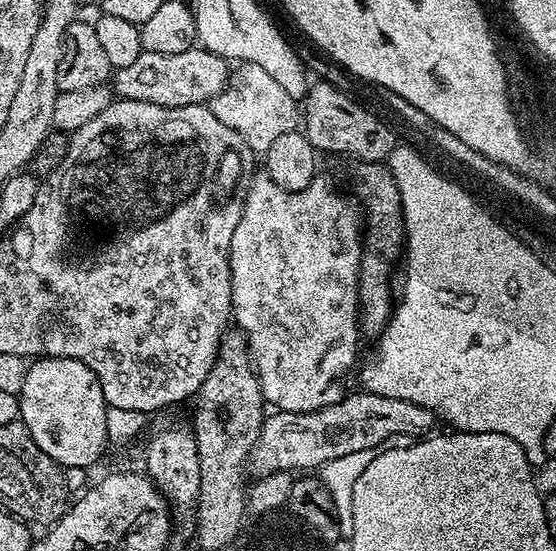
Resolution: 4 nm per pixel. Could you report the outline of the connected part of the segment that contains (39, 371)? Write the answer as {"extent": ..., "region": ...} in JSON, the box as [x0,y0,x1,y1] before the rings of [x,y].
{"extent":[18,356,109,469],"region":[[[56,356],[36,359],[27,369],[25,386],[21,386],[18,397],[19,420],[33,434],[33,442],[64,469],[94,469],[103,451],[108,451],[105,414],[109,405],[98,378],[87,364]]]}

